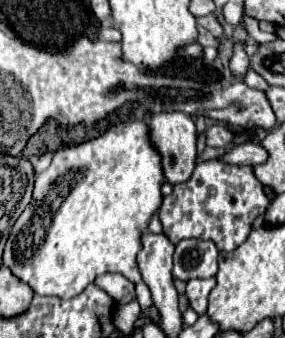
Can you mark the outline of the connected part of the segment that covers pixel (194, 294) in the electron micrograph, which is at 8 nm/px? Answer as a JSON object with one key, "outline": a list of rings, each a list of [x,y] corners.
{"outline":[[[204,278],[204,280],[190,280],[186,284],[186,298],[190,308],[196,314],[204,314],[206,306],[208,306],[208,294],[210,290],[216,286],[216,278]]]}

